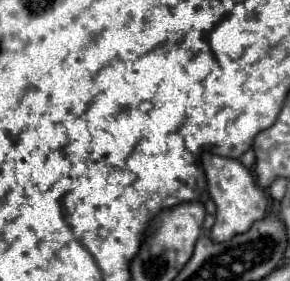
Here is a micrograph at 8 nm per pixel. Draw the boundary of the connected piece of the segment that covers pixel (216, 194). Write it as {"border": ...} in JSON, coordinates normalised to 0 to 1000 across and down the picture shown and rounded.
{"border":[[[703,544],[697,594],[717,637],[717,687],[745,722],[745,794],[724,822],[731,858],[786,858],[786,843],[814,843],[814,829],[848,829],[876,786],[897,786],[917,772],[924,701],[910,680],[883,665],[876,630],[828,573]]]}

